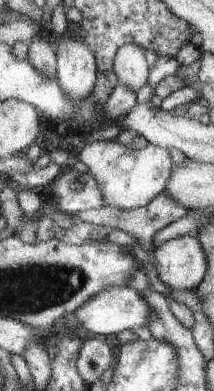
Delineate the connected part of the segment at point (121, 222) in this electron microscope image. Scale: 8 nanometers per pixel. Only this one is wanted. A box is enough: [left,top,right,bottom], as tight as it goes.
[76,192,188,255]

